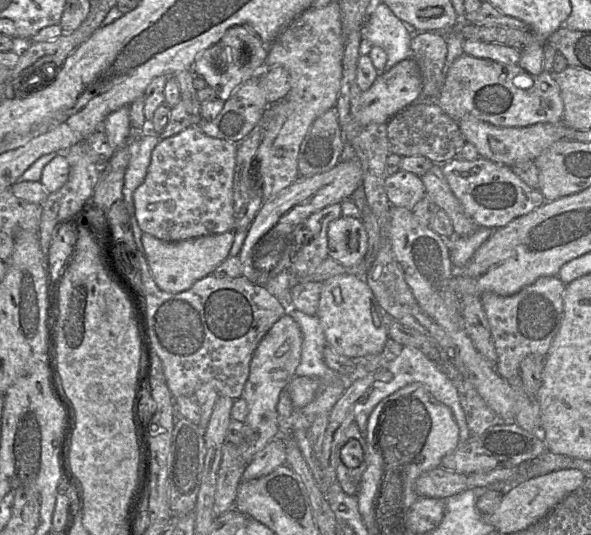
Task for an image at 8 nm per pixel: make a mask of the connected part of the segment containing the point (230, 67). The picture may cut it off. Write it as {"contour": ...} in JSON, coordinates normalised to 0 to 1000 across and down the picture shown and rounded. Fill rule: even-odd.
{"contour":[[[415,49],[389,50],[374,75],[345,93],[330,112],[325,133],[340,140],[360,164],[367,183],[382,189],[416,150],[437,140],[450,123],[455,86]]]}

